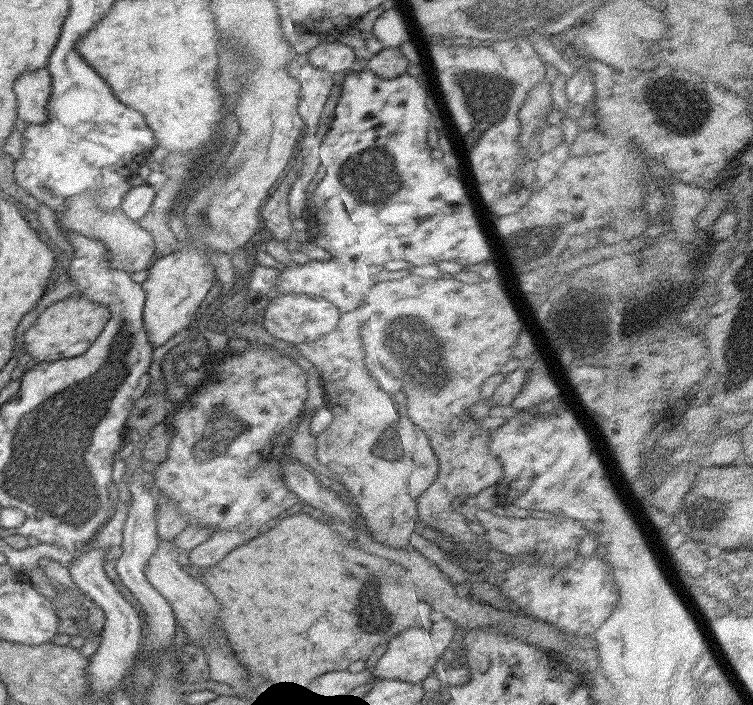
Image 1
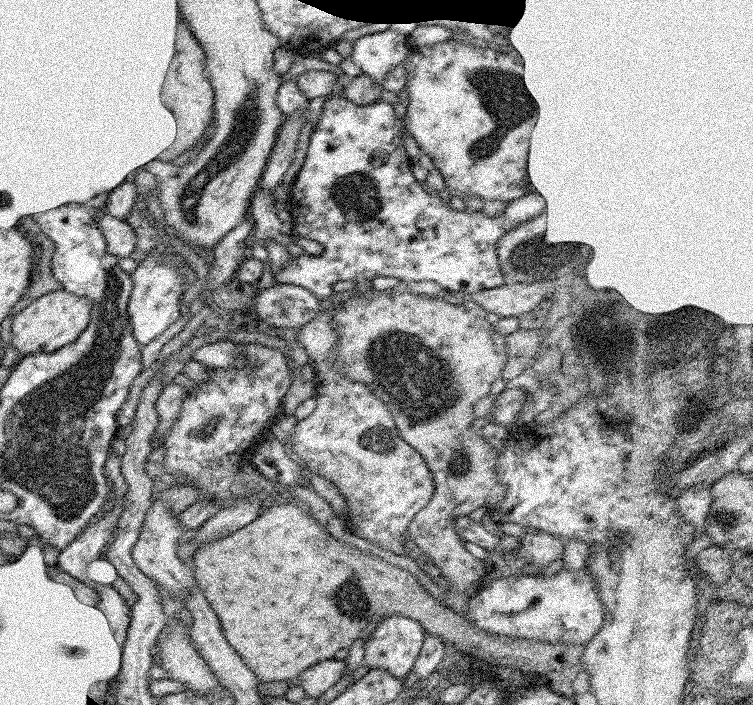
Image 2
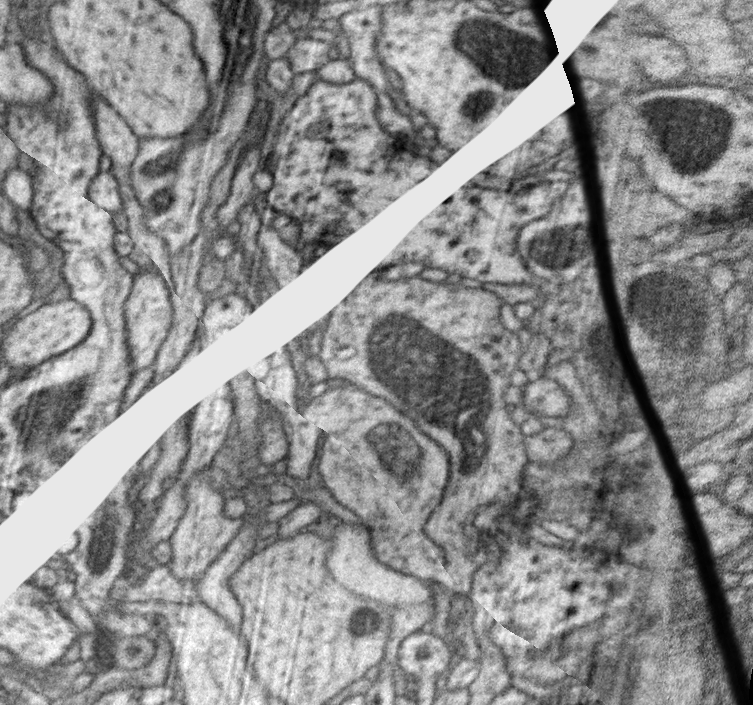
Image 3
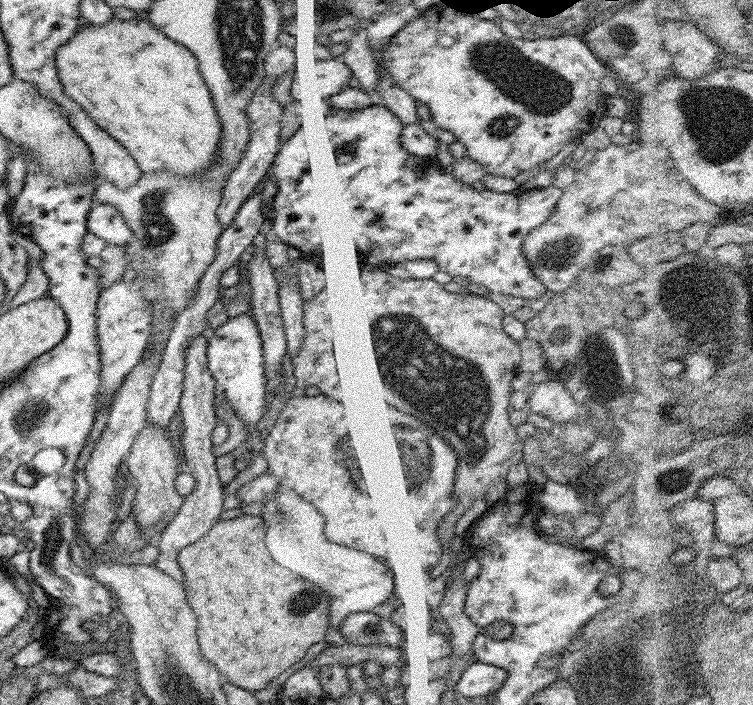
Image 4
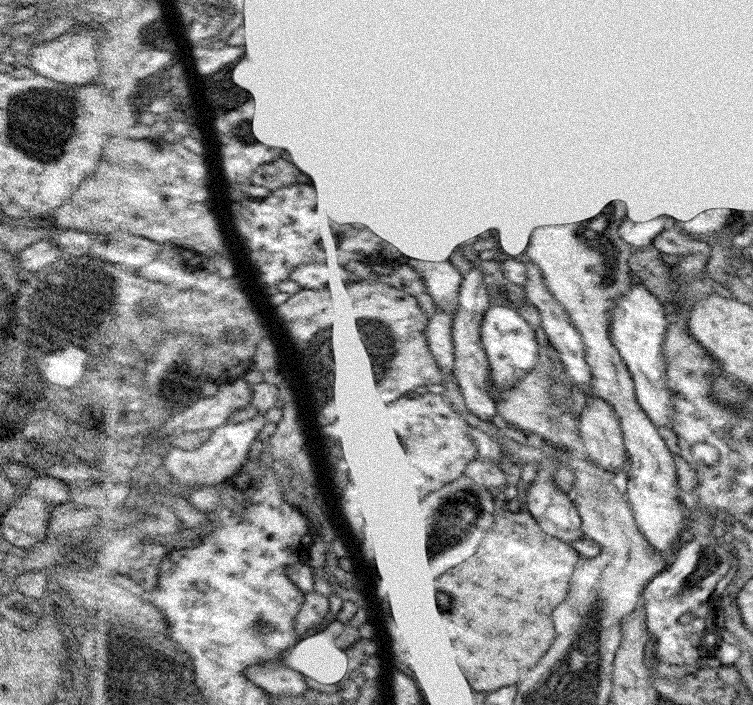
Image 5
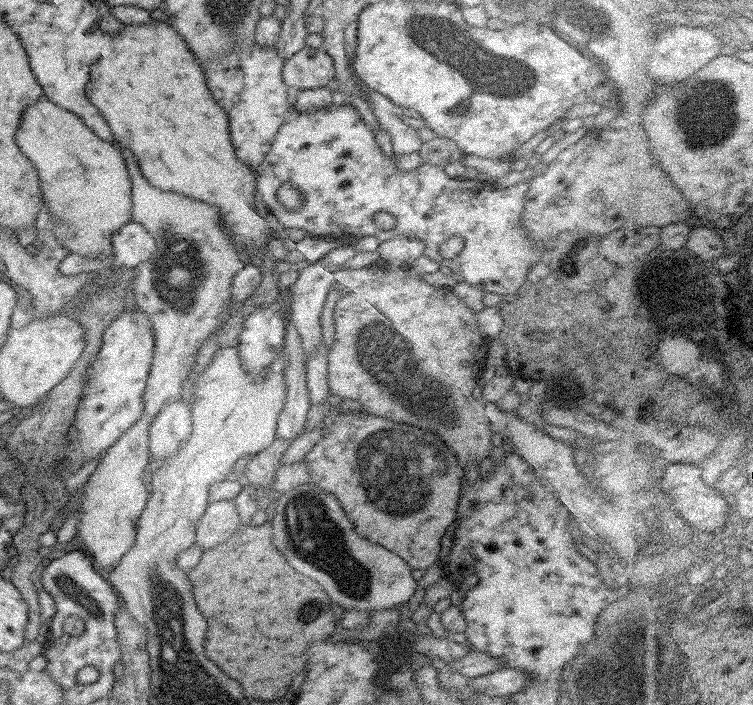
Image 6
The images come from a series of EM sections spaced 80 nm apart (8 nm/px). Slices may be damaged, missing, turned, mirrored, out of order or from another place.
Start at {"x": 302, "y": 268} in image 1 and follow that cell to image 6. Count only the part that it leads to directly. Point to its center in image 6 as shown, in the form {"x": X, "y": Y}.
{"x": 344, "y": 180}

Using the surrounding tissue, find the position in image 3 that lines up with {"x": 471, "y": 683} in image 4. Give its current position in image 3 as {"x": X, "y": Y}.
{"x": 501, "y": 704}

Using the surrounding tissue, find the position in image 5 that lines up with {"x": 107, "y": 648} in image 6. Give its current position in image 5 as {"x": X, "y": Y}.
{"x": 660, "y": 636}

